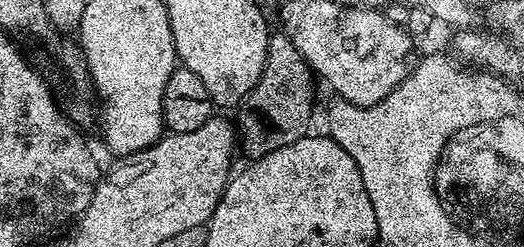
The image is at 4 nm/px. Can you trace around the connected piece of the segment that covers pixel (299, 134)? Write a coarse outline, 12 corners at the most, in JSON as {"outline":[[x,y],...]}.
{"outline":[[269,36],[236,129],[249,160],[309,134],[314,73]]}

